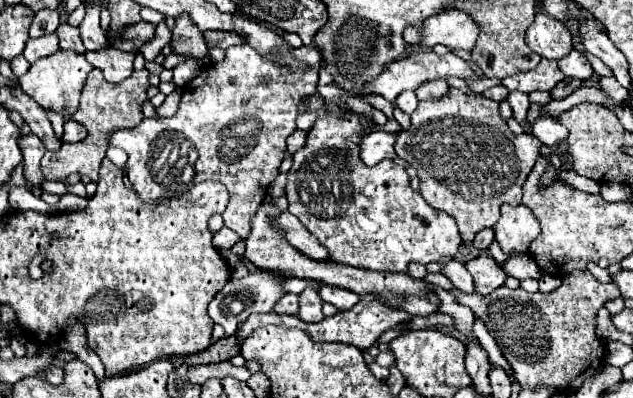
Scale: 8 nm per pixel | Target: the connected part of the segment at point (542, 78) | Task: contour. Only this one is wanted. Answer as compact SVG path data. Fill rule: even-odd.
M543 58L535 70L521 72L521 74L515 74L515 76L507 76L507 78L501 80L501 84L507 90L521 90L525 94L531 94L535 90L551 92L563 78L565 76L559 70L559 64L555 60Z

